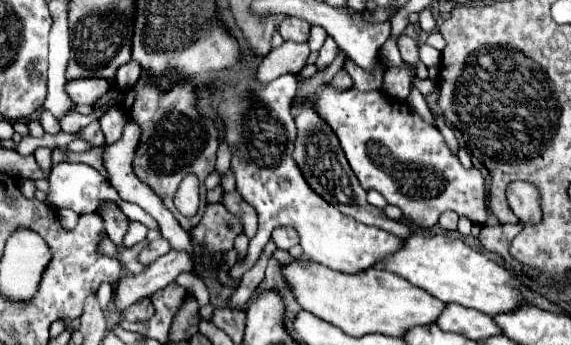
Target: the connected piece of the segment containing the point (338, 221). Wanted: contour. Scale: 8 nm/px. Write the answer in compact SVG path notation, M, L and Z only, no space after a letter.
M226 70L226 74L230 76L230 86L214 88L214 108L220 112L226 124L222 138L230 144L232 150L236 188L244 200L256 208L260 218L258 234L250 240L246 260L234 264L230 268L230 276L240 280L242 274L254 266L266 242L270 240L270 232L278 226L292 226L298 230L300 246L312 262L324 264L344 274L382 268L380 264L390 254L398 252L406 238L360 224L354 218L340 214L340 210L332 208L332 204L314 194L292 160L296 124L290 114L290 104L298 88L294 74L284 74L272 80L268 86L260 86L256 76L250 72Z

